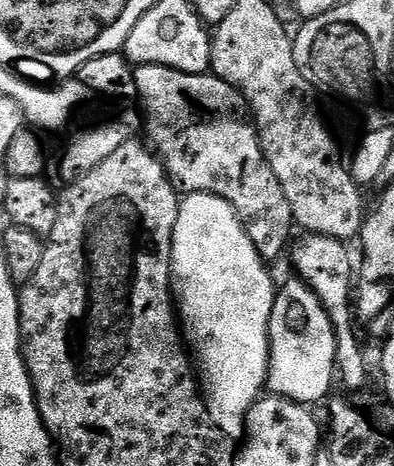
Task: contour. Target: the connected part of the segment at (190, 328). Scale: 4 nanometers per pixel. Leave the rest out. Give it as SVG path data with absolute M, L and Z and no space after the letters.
M185 194L181 197L178 208L178 224L174 224L174 236L172 237L172 288L174 295L174 305L178 311L178 321L182 327L182 333L190 347L191 357L198 367L198 381L200 389L204 395L204 403L208 405L210 416L214 424L229 440L243 439L244 425L248 419L248 413L255 403L262 397L266 390L268 380L268 333L270 332L270 320L272 319L272 309L276 303L278 293L277 283L272 283L274 274L266 265L260 253L257 252L250 236L244 231L244 226L240 222L240 217L234 212L234 208L226 200L222 200L217 194Z

